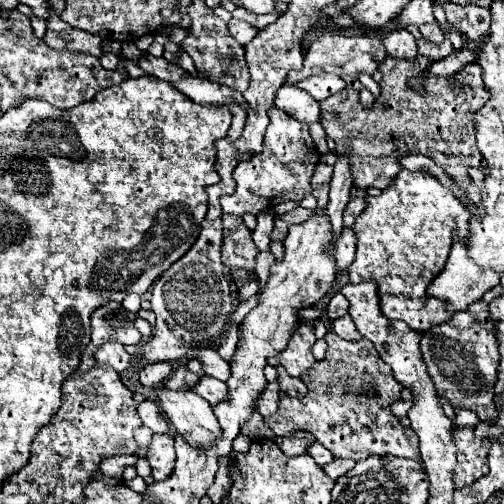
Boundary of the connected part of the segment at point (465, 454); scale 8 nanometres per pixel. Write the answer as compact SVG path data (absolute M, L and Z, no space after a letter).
M460 428L460 432L454 432L454 440L458 446L458 464L452 470L452 478L456 488L464 488L488 474L486 456L490 450L490 440L476 442L474 428Z

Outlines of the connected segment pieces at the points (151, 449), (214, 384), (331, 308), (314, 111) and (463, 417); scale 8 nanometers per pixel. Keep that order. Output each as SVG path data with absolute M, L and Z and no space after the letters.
M154 434L146 452L154 480L166 480L174 468L174 438L172 434Z
M202 376L200 382L192 388L196 394L200 394L204 400L208 400L212 406L216 406L224 396L226 396L226 386L224 382L210 378L210 376Z
M336 294L332 296L332 300L328 302L328 316L330 320L336 320L336 318L342 318L348 314L348 300L342 296L342 294Z
M284 84L276 96L274 96L274 106L284 110L288 116L300 120L300 122L318 122L320 120L320 106L316 100L312 100L312 96L308 96L308 92L298 90L294 86Z
M456 410L456 418L454 418L454 426L460 428L460 426L476 426L480 420L476 416L476 412L470 412L470 410Z

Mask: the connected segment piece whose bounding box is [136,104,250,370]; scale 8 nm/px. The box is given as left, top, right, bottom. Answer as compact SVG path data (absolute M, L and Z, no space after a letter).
M232 104L230 112L236 112L232 116L232 126L228 130L228 136L216 142L216 164L214 170L220 176L220 182L206 188L208 194L208 214L204 218L204 224L200 226L200 236L190 248L188 254L184 254L168 272L160 276L156 286L152 288L152 312L156 314L154 334L146 342L146 346L140 346L136 368L142 370L146 364L158 362L158 360L180 360L186 358L188 352L202 344L204 340L212 340L214 336L222 334L226 330L228 318L232 314L232 290L230 280L226 276L226 268L220 260L220 248L222 248L222 208L220 208L220 196L230 196L236 190L236 182L232 178L232 172L238 162L248 160L250 154L240 154L232 146L232 140L236 140L244 128L246 122L246 104Z

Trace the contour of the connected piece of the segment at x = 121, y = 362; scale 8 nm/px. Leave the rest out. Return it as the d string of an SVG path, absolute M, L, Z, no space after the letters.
M106 342L102 344L96 352L94 352L96 362L100 364L110 364L118 374L122 370L126 370L132 362L132 356L124 350L124 346L120 342Z

